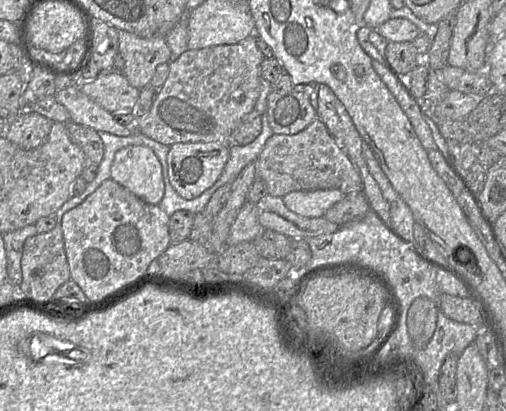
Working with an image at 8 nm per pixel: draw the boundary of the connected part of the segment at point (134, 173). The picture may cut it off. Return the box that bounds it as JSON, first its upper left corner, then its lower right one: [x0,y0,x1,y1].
[111,145,165,205]

